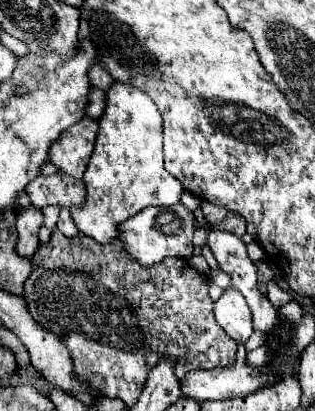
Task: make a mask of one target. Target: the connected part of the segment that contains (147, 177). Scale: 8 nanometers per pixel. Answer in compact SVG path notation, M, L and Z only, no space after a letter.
M113 81L107 89L105 103L95 149L83 177L87 201L71 209L77 229L99 243L113 241L117 225L141 209L175 205L185 191L183 185L163 167L163 121L151 97L133 85Z

